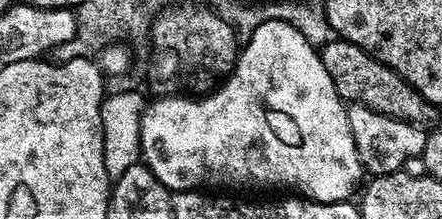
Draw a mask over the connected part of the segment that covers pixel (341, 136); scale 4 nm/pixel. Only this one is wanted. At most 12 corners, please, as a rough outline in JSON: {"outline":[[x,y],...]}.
{"outline":[[263,21],[201,97],[144,107],[170,190],[363,176],[348,114],[294,23]]}

